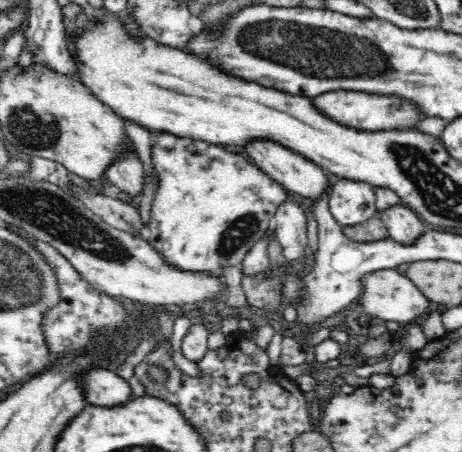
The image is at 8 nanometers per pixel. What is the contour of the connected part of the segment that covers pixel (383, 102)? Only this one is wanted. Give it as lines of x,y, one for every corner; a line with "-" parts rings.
338,91
338,93
318,95
312,102
313,106
328,119
358,131
378,132
384,129
412,129
410,126
413,123
420,118
424,118
417,110
417,107
414,107
411,103
389,95
368,94
361,91
356,91
356,93
354,91

